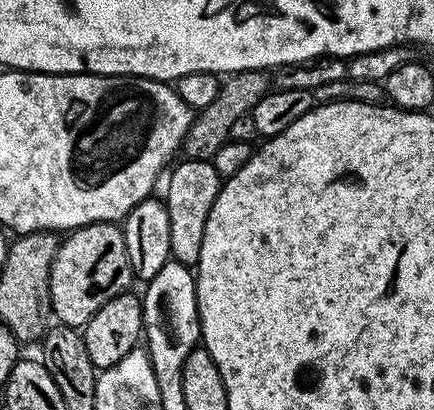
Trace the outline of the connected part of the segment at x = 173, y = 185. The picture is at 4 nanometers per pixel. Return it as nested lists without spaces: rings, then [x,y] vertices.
[[[183,158],[170,169],[170,172],[166,177],[168,180],[165,203],[169,210],[171,259],[194,266],[201,258],[201,238],[205,238],[205,222],[209,222],[209,210],[213,210],[213,202],[221,187],[221,178],[210,160]]]

